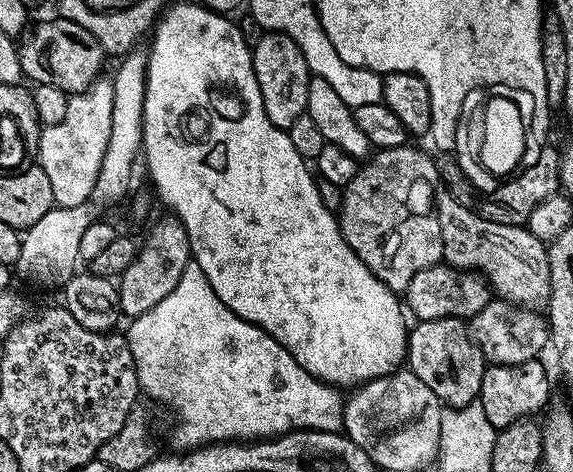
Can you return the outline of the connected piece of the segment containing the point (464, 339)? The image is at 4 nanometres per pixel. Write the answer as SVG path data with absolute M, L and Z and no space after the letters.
M460 318L415 323L409 331L406 364L412 374L451 409L469 406L479 399L482 376L488 367L483 352L471 338L467 323Z

